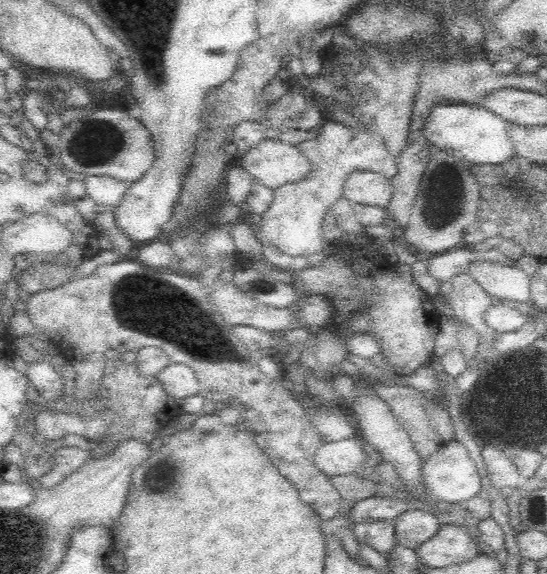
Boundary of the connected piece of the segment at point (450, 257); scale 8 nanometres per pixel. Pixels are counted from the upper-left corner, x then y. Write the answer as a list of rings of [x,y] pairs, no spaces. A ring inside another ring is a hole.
[[[462,244],[458,248],[429,257],[428,273],[440,282],[450,281],[459,274],[468,273],[468,266],[474,261],[508,263],[511,260],[495,246],[478,252],[474,251],[472,247]]]

